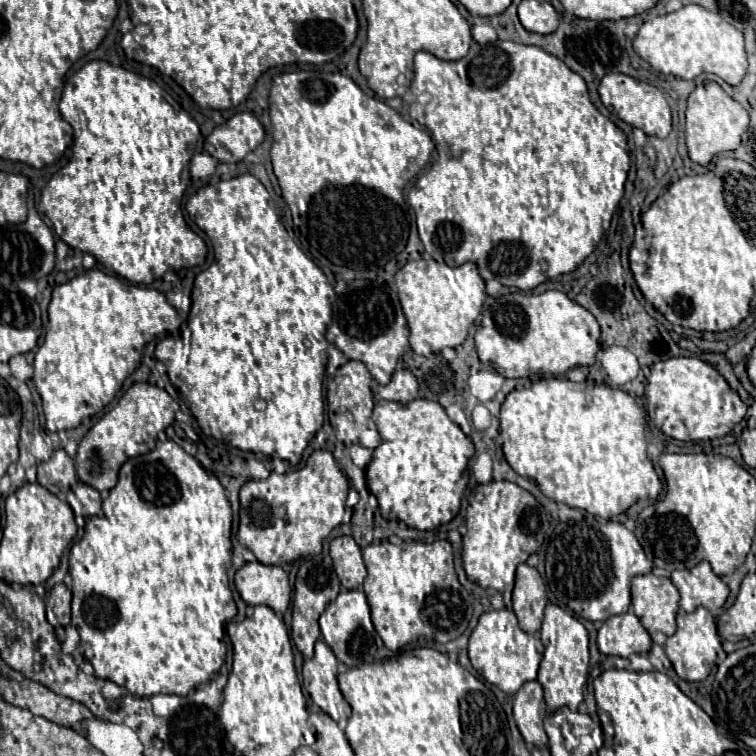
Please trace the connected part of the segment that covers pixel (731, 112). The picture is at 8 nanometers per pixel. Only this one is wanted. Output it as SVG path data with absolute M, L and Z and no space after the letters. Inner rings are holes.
M698 80L694 92L688 96L686 110L686 146L690 160L706 166L718 152L736 150L740 146L742 134L748 130L748 124L748 112L736 100L732 100L716 82Z

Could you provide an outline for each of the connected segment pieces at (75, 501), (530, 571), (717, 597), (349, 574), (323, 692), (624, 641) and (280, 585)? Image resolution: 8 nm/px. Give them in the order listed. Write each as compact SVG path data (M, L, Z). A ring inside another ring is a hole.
M78 482L78 484L74 484L72 490L67 493L66 501L76 516L92 517L102 512L100 492L96 488L92 488L84 482Z
M520 564L516 570L516 586L512 591L512 609L524 632L536 634L540 630L544 608L548 604L546 595L546 586L538 570L528 564Z
M706 560L690 570L676 570L670 578L674 578L674 586L682 596L680 608L686 612L694 612L698 606L718 610L724 606L730 594L730 588L718 574L714 574L712 566Z
M338 536L330 542L330 556L334 570L344 588L360 588L366 578L362 550L352 536Z
M318 640L314 658L302 667L303 687L314 700L314 704L318 704L326 714L330 714L336 722L340 722L350 716L352 708L344 700L336 676L338 676L338 660L336 656L332 656L328 644L324 644L324 640Z
M632 612L610 616L598 630L598 650L602 654L628 658L632 652L646 654L650 646L650 634Z
M258 560L244 564L236 572L234 584L246 604L264 604L276 614L284 614L292 598L288 574L280 566L266 566Z

